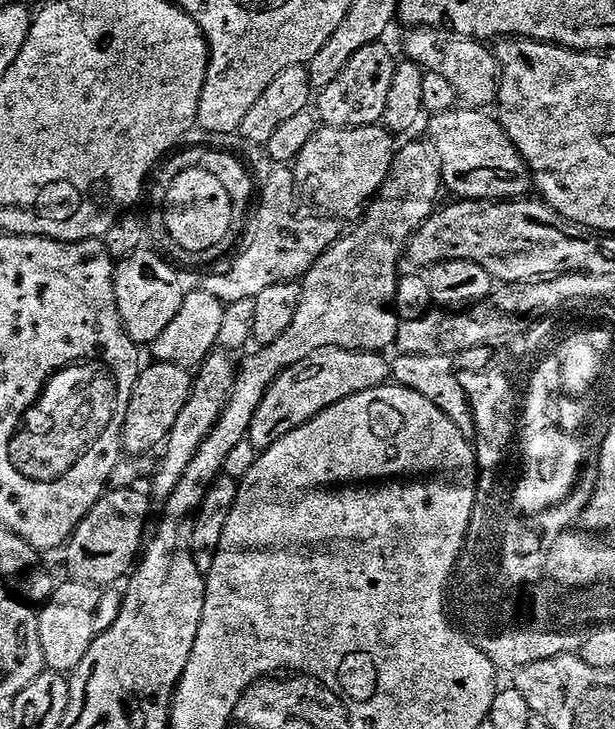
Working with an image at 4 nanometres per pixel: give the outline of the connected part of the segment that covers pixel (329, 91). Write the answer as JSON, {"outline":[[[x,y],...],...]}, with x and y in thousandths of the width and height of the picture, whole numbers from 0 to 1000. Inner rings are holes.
{"outline":[[[613,58],[589,63],[574,78],[567,80],[561,93],[527,122],[517,126],[517,136],[511,148],[517,155],[522,171],[537,176],[602,176],[616,171],[624,163],[628,151],[628,134],[634,134],[634,112],[641,112],[641,102],[647,86],[646,78],[637,78],[637,71],[624,58]]]}

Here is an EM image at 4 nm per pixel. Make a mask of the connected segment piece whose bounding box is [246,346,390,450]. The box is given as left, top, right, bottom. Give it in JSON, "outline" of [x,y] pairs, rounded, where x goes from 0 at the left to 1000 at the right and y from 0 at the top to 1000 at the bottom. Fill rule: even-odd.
{"outline":[[[530,475],[511,480],[507,486],[498,486],[494,491],[459,508],[452,519],[446,519],[420,562],[413,562],[400,602],[418,617],[433,616],[449,604],[457,604],[467,593],[488,587],[537,557],[584,538],[620,531],[634,516],[633,495],[624,495],[621,490],[618,483],[580,483],[576,477],[550,475]]]}

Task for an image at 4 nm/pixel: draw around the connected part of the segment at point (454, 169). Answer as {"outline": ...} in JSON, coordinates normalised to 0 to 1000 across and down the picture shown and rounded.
{"outline":[[[787,151],[748,152],[711,154],[696,170],[694,191],[715,226],[724,259],[745,257],[753,241],[767,241],[772,236],[821,236],[826,241],[846,241],[855,236],[844,206],[836,195],[829,195],[823,178],[805,158],[792,159],[795,155]]]}

